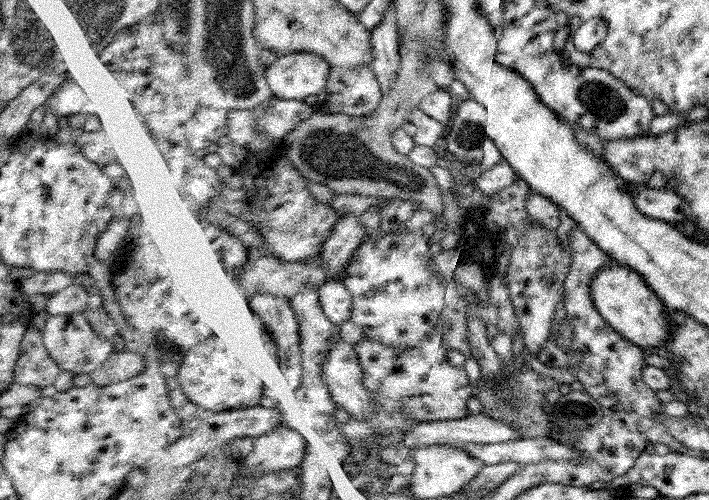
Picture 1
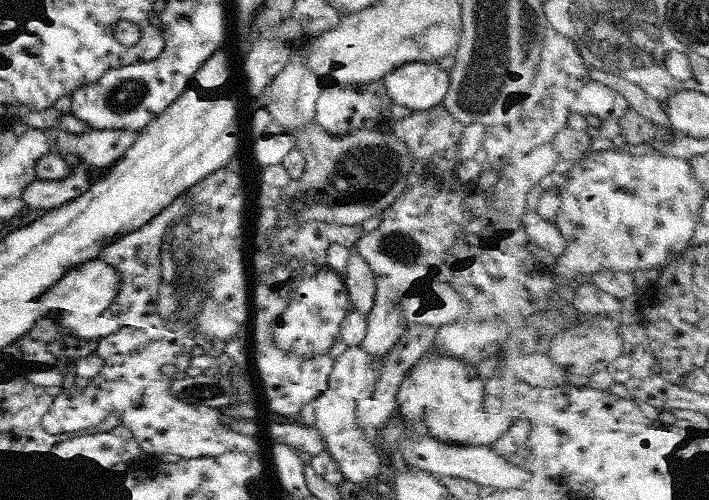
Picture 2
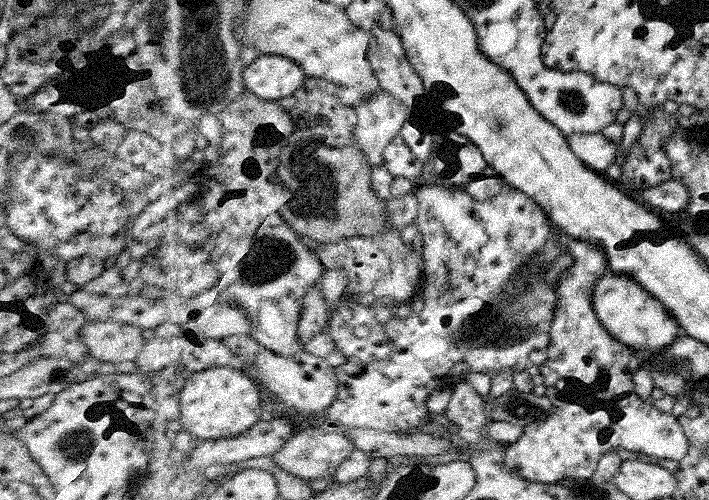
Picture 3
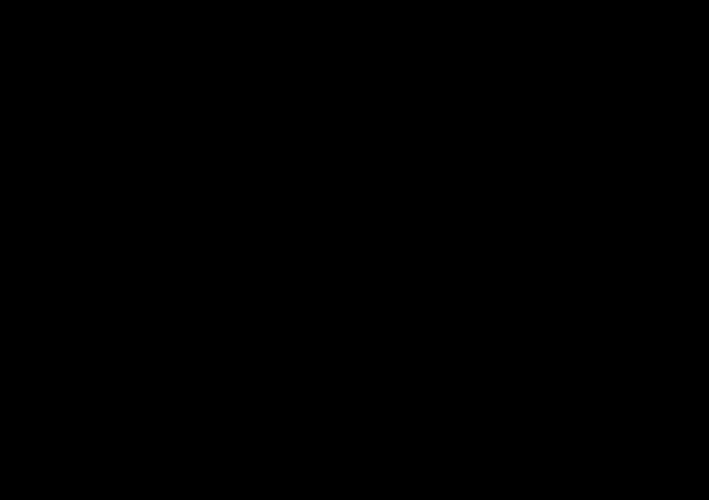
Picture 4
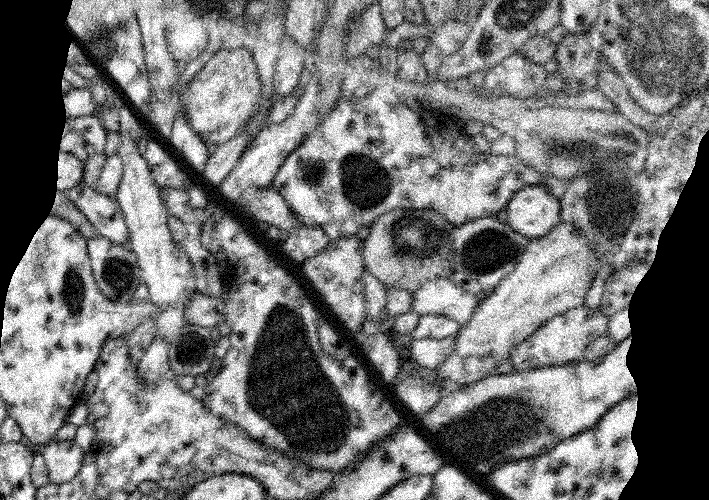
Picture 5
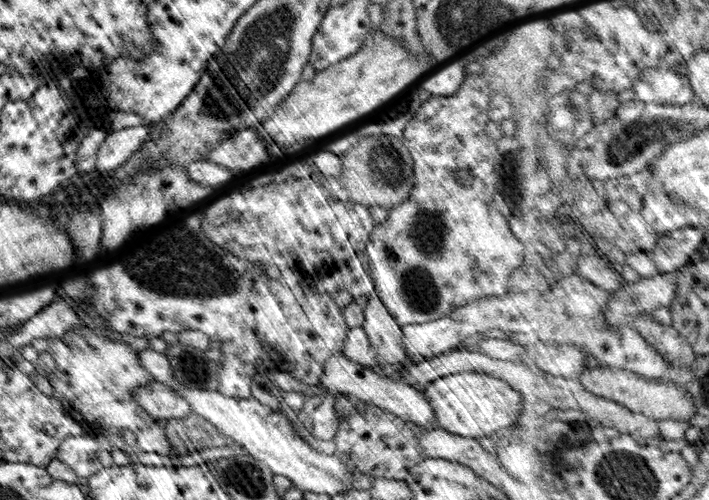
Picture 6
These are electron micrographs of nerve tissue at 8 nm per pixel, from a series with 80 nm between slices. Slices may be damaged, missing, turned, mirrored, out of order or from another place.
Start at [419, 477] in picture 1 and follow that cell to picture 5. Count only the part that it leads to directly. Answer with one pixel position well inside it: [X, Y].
[102, 212]

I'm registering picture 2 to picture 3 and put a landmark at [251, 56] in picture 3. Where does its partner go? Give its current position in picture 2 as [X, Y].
[446, 62]

